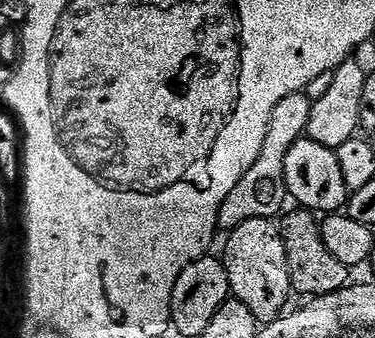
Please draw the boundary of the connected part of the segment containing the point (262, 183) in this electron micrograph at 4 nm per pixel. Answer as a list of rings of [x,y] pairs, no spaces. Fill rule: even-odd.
[[[303,93],[284,97],[284,101],[280,101],[276,109],[272,109],[272,121],[268,121],[268,137],[264,137],[260,157],[256,157],[256,165],[252,165],[252,169],[248,169],[248,173],[240,177],[240,185],[236,185],[236,189],[228,193],[224,205],[219,206],[218,226],[223,232],[234,231],[240,225],[244,225],[244,221],[273,220],[283,214],[287,206],[285,203],[288,203],[284,181],[284,161],[288,157],[288,149],[292,149],[292,145],[296,145],[296,141],[307,134],[306,126],[311,102],[312,100]]]

